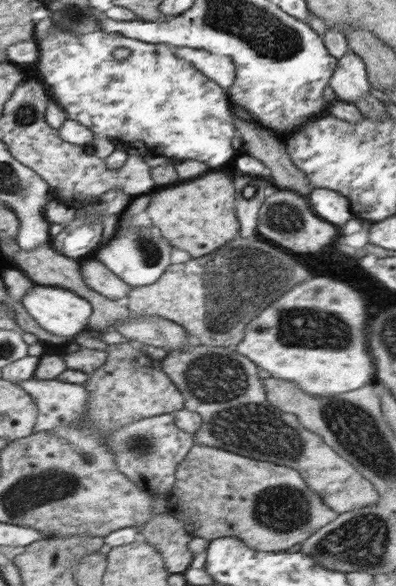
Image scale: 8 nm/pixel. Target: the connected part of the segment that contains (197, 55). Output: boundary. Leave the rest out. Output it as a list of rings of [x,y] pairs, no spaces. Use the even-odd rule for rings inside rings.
[[[189,47],[183,50],[187,50],[187,54],[193,56],[189,62],[193,62],[193,66],[200,70],[201,74],[212,79],[222,89],[231,86],[235,79],[235,66],[229,56],[209,54],[206,50],[191,50]]]

